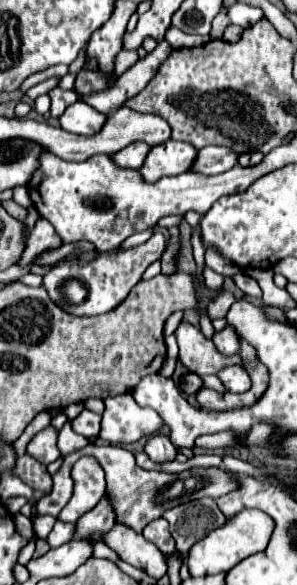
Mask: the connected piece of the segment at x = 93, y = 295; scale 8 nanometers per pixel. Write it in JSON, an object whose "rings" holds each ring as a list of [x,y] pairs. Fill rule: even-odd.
{"rings":[[[154,232],[152,238],[140,246],[134,246],[134,248],[116,248],[116,250],[110,250],[110,252],[98,252],[96,258],[86,264],[86,266],[80,266],[78,260],[80,260],[80,252],[74,252],[68,256],[66,262],[60,262],[56,264],[46,276],[44,276],[44,288],[48,290],[50,298],[54,304],[58,304],[62,310],[66,310],[68,314],[74,314],[74,316],[98,316],[98,314],[104,314],[108,310],[114,310],[126,296],[128,292],[142,280],[142,274],[144,270],[160,260],[162,252],[166,248],[166,240],[162,236],[162,232]],[[72,280],[78,280],[82,282],[82,286],[86,288],[86,298],[78,304],[72,304],[68,302],[66,298],[66,292],[64,292],[64,286]]]}

